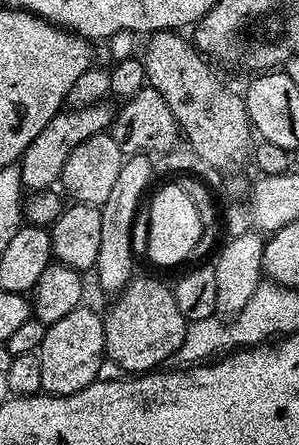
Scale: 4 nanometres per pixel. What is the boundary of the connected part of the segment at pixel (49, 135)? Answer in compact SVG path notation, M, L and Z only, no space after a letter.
M99 102L88 105L85 108L69 107L56 113L50 122L41 124L38 130L38 138L26 146L23 156L18 161L20 169L20 182L25 189L32 192L43 192L53 187L59 181L62 174L62 166L66 166L66 158L82 142L89 140L91 136L99 136L107 133L112 127L114 115L113 105L108 102Z

